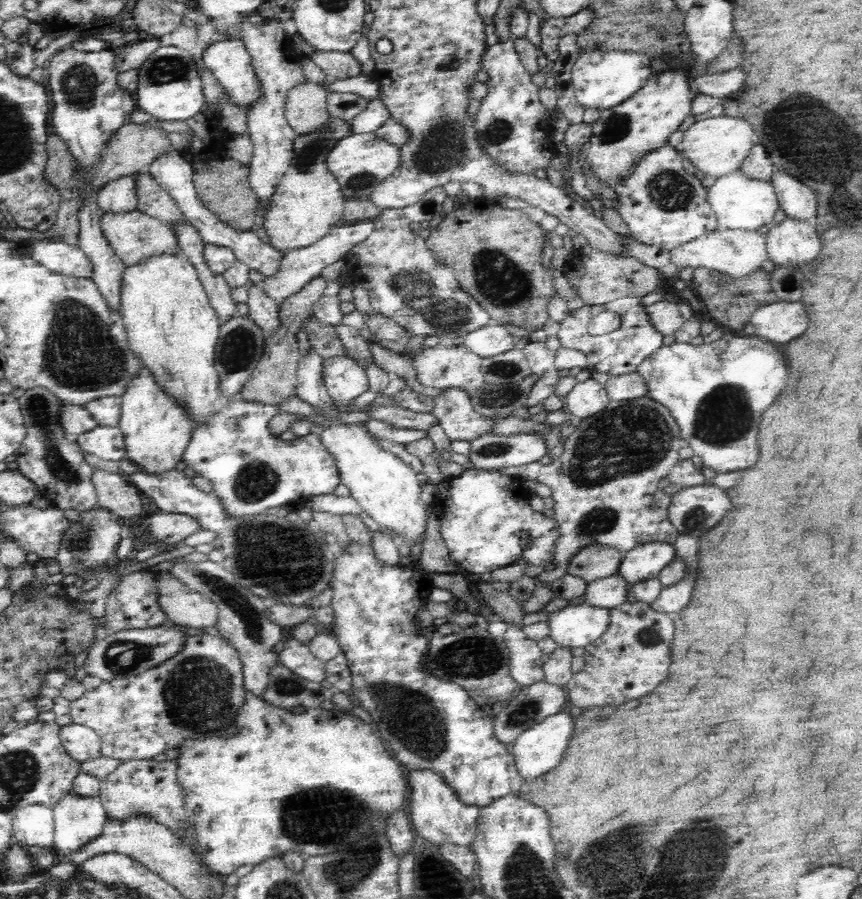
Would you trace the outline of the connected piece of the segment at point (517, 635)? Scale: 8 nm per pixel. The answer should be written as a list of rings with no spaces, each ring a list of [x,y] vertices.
[[[509,623],[504,640],[510,652],[510,675],[514,680],[524,687],[545,679],[543,653],[537,640],[528,638],[522,628]]]

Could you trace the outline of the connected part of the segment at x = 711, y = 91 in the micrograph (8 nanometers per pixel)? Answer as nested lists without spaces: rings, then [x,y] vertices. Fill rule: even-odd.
[[[730,68],[720,73],[712,73],[695,80],[692,78],[694,90],[716,98],[724,99],[736,90],[742,90],[748,78],[748,71],[744,68]]]

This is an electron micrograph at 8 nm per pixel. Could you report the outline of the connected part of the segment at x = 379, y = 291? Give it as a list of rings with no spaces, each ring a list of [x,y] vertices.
[[[382,209],[380,216],[374,220],[375,227],[368,238],[356,244],[344,258],[347,275],[368,291],[371,308],[394,319],[413,335],[436,335],[444,342],[488,325],[491,322],[488,311],[462,288],[452,267],[443,266],[433,257],[425,240],[410,229],[411,222],[402,214],[402,210]]]

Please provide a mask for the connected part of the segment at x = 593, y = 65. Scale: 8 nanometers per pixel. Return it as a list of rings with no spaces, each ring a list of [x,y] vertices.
[[[594,50],[581,52],[574,63],[571,84],[585,109],[606,110],[628,100],[651,75],[651,55],[640,51]]]

